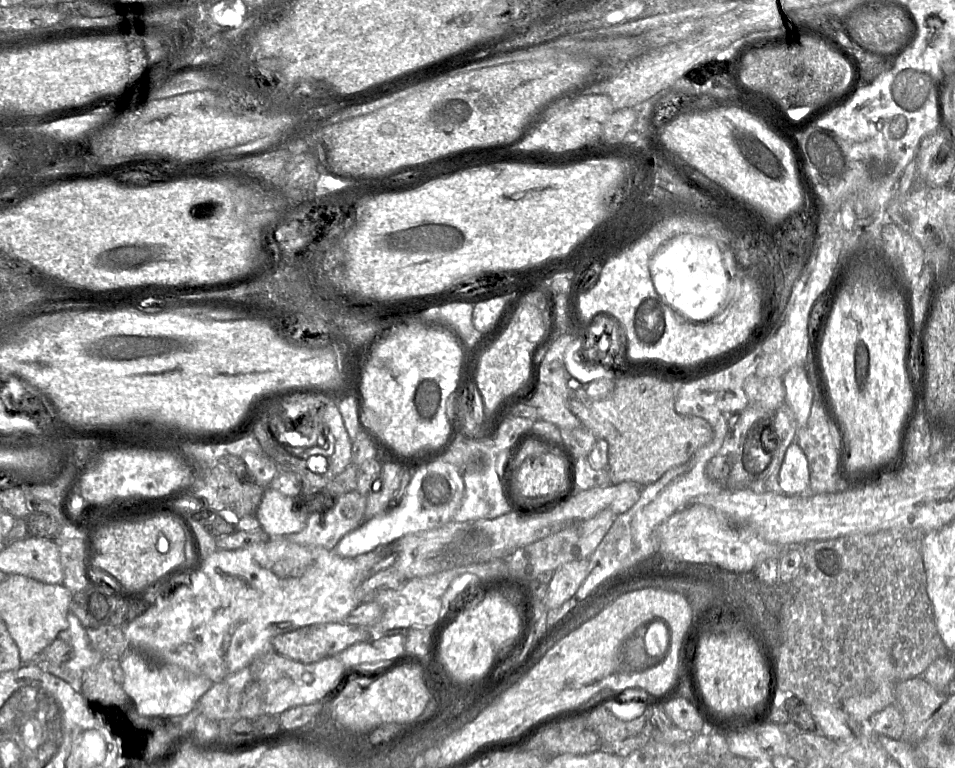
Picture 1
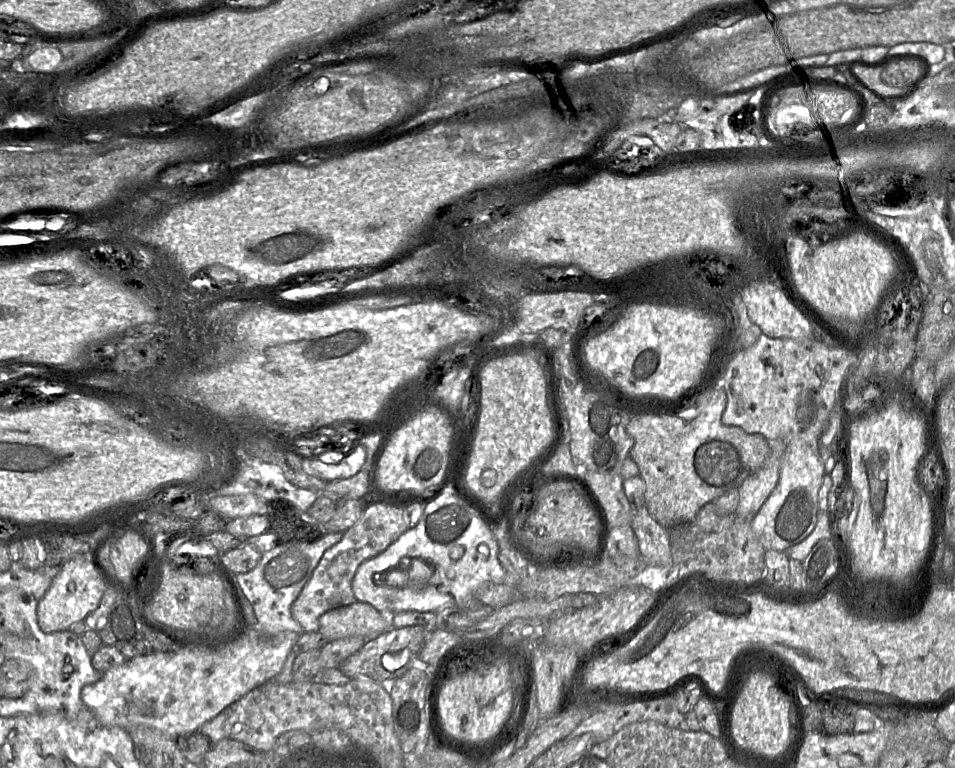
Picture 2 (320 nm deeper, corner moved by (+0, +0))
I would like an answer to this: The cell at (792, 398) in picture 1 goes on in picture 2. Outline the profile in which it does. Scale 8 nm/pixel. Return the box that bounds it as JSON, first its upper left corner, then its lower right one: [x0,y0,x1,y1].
[751,439,824,552]

